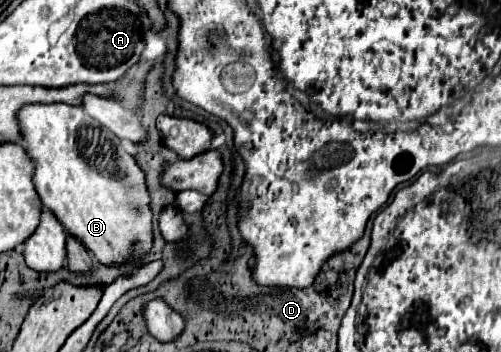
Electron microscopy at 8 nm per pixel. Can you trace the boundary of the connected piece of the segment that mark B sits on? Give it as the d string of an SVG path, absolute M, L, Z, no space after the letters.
M29 104L19 112L25 152L35 162L35 188L43 206L105 266L139 262L153 246L153 212L145 174L135 158L121 146L121 138L105 130L83 108L65 104Z

